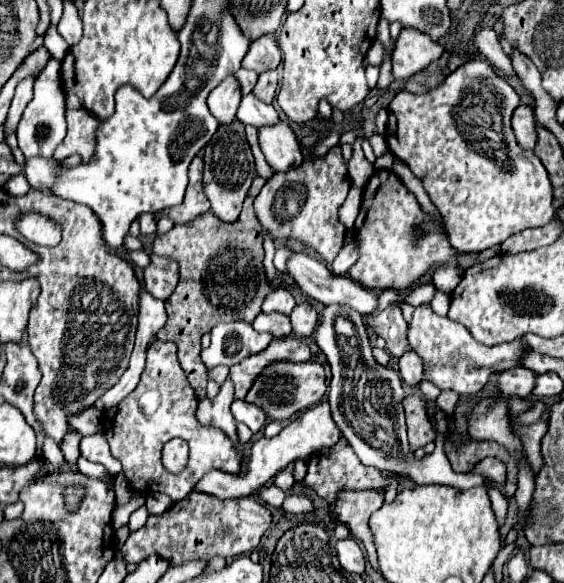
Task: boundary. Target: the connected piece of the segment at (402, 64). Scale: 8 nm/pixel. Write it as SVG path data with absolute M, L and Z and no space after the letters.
M403 28L393 50L393 76L407 80L443 56L443 46L419 30Z

